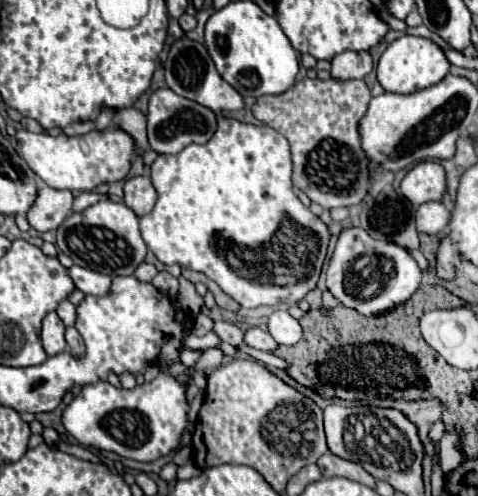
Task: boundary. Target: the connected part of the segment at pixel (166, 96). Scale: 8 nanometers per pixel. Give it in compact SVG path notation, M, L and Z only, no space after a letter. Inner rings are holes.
M158 89L150 95L148 105L148 143L150 149L156 153L178 153L190 143L204 145L212 139L216 133L216 113L196 101L190 101L186 97L176 95L172 89Z

